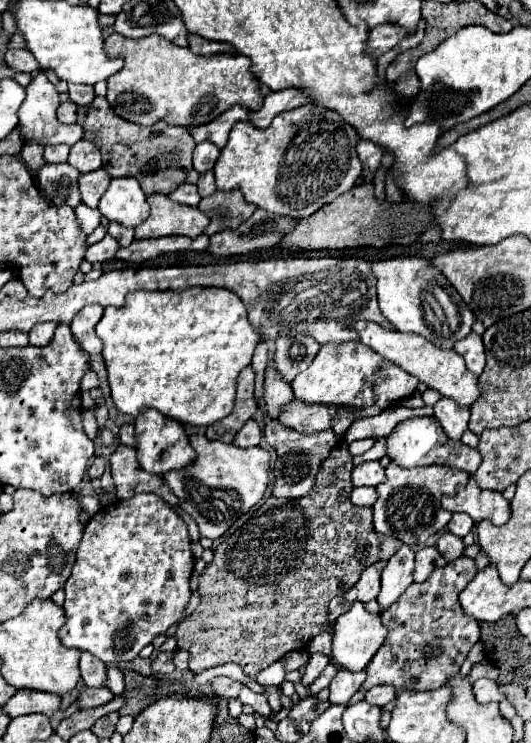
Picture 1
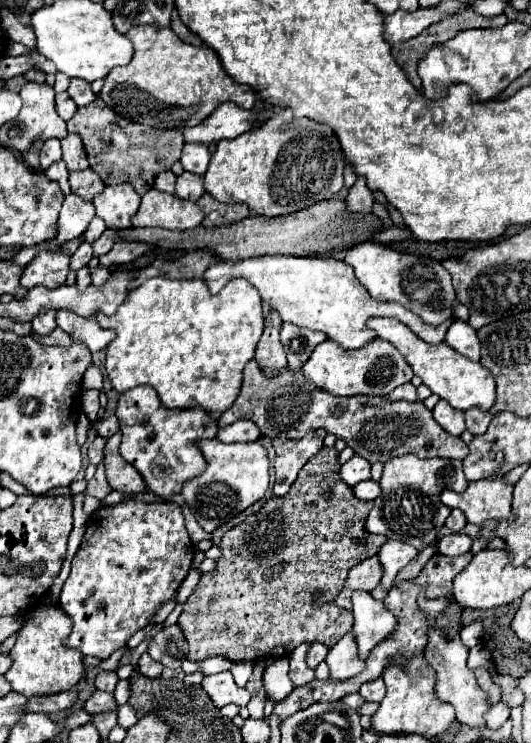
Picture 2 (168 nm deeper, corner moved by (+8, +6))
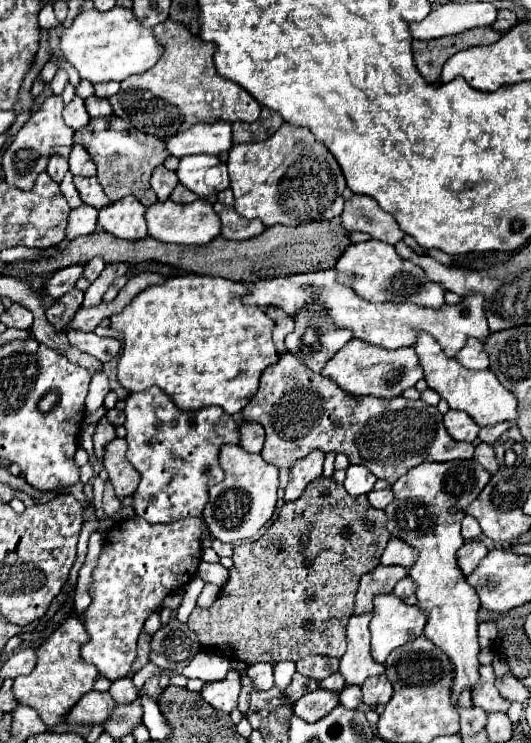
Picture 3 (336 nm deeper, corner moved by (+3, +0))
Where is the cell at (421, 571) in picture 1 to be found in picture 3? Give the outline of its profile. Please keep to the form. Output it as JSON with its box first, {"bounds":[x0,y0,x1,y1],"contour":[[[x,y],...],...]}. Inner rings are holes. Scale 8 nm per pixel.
{"bounds":[393,577,415,597],"contour":[[[405,577],[405,579],[401,579],[397,585],[395,585],[395,589],[393,589],[393,593],[397,595],[397,597],[409,597],[409,595],[415,595],[415,581],[411,579],[411,577]]]}

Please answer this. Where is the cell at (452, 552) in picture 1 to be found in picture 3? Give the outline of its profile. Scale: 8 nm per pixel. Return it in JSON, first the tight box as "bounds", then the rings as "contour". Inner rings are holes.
{"bounds":[457,541,487,575],"contour":[[[465,541],[463,547],[457,551],[457,563],[461,571],[469,575],[485,555],[487,555],[487,547],[481,541]]]}

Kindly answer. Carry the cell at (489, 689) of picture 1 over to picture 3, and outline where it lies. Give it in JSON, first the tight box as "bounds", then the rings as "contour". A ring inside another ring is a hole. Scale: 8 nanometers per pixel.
{"bounds":[473,665,509,713],"contour":[[[487,665],[487,667],[481,667],[479,669],[481,673],[481,679],[479,679],[479,685],[473,693],[473,703],[481,709],[485,709],[487,713],[493,713],[493,711],[507,711],[509,709],[509,701],[503,699],[499,695],[499,691],[495,689],[495,673],[493,669]]]}

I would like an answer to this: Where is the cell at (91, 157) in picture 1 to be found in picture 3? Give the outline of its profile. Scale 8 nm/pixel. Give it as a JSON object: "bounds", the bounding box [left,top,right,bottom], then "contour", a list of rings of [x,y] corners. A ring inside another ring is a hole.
{"bounds":[69,145,97,177],"contour":[[[73,145],[71,147],[71,155],[69,155],[69,171],[73,175],[81,175],[81,177],[93,177],[97,173],[95,163],[91,161],[91,157],[87,155],[83,145]]]}

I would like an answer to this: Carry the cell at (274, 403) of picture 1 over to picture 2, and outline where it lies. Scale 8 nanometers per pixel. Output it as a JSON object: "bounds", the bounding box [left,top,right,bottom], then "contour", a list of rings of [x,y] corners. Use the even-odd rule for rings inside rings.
{"bounds":[256,311,286,375],"contour":[[[270,311],[266,317],[264,335],[256,347],[256,361],[260,363],[262,371],[270,375],[276,375],[278,371],[282,371],[282,367],[286,367],[286,351],[280,341],[280,327],[282,319],[278,317],[278,313]]]}

